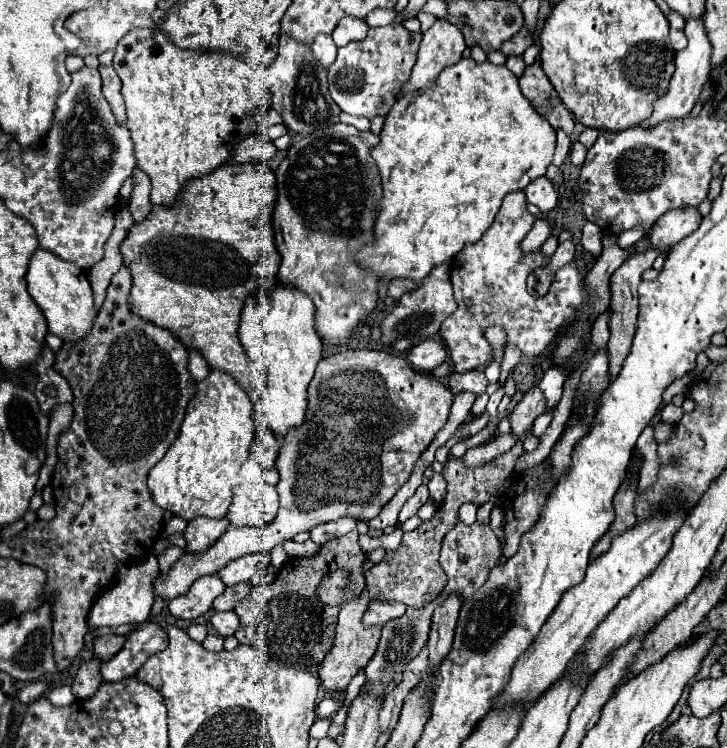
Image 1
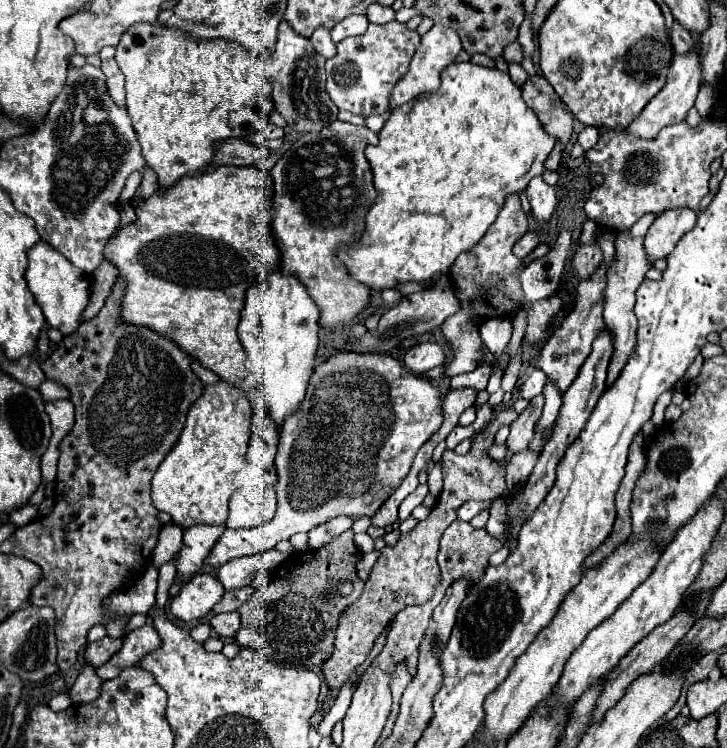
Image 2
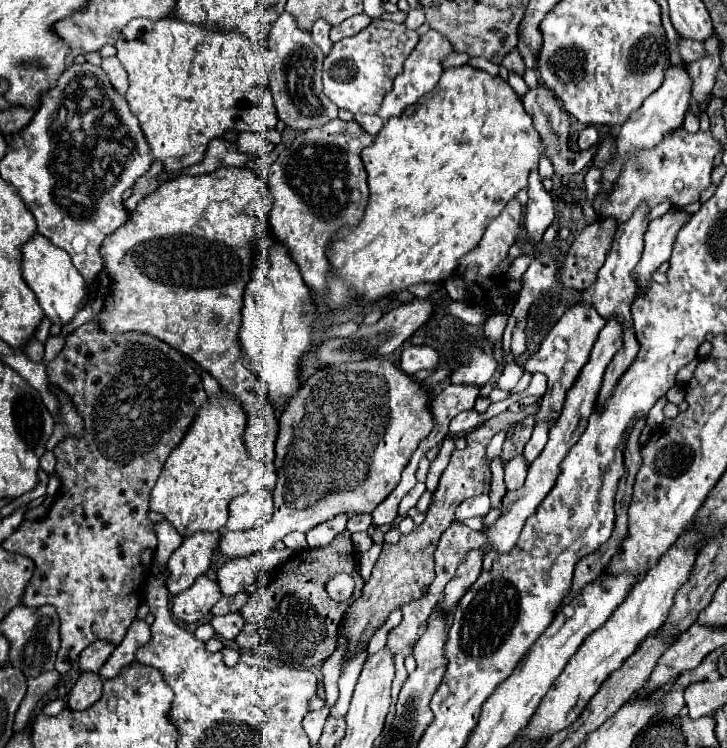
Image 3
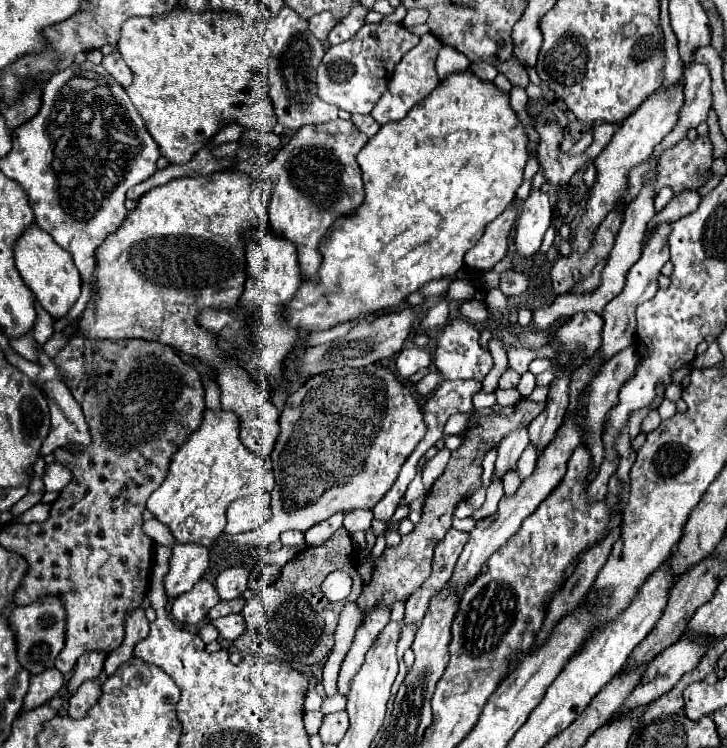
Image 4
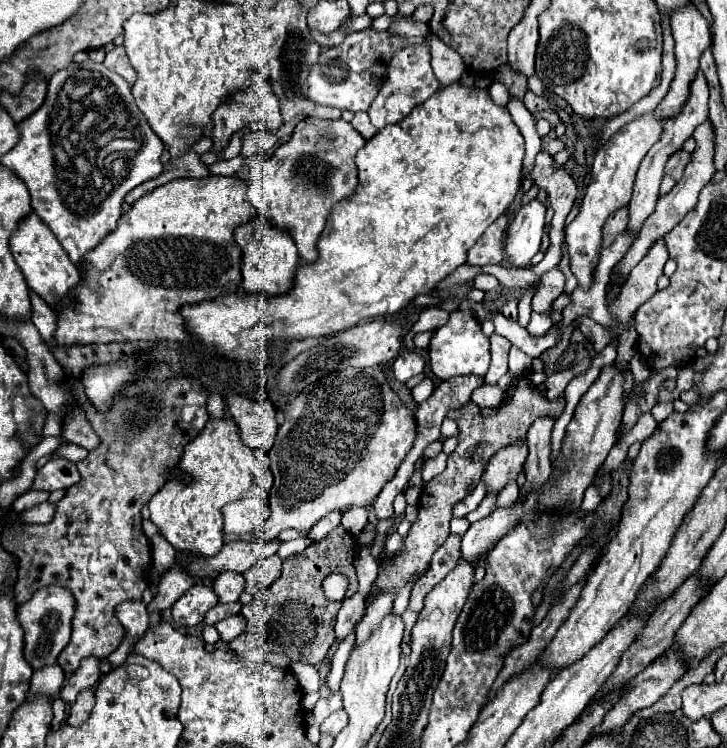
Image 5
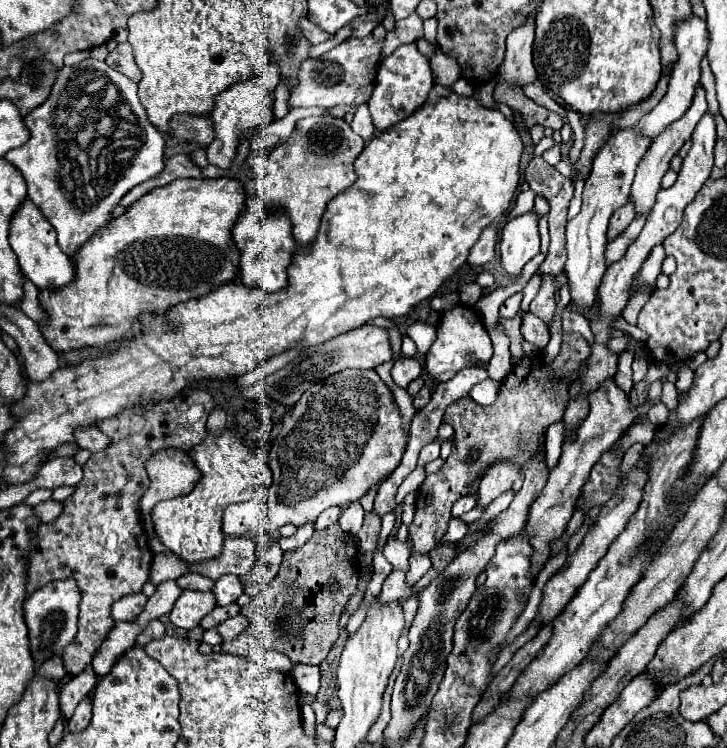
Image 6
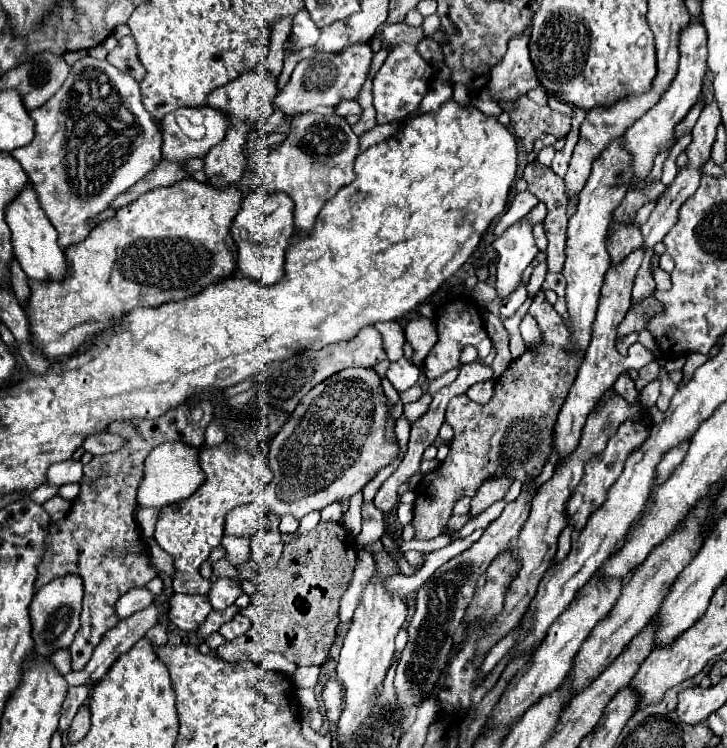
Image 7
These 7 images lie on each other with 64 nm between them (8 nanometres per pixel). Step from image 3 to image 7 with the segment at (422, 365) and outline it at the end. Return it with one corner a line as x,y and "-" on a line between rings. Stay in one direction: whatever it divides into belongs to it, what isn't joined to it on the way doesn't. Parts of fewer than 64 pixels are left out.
400,358
400,360
392,362
390,368
388,368
388,374
386,374
386,378
392,382
392,386
398,392
404,392
412,384
416,384
418,376
420,376
420,368
416,364
412,364
410,360
406,360
406,358

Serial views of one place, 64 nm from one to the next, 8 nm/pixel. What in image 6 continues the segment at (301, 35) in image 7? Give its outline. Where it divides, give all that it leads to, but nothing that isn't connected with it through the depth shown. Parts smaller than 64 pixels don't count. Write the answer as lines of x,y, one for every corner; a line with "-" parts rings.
302,18
300,20
300,28
302,28
302,34
310,40
310,44
320,44
320,42
326,42
330,38
330,34
322,32
316,24
312,24
308,18

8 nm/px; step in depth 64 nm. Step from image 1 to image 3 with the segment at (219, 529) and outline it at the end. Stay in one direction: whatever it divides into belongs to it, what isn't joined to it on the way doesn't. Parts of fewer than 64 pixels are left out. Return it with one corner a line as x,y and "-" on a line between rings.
198,532
184,538
182,546
168,560
168,570
172,572
168,580
168,592
172,596
184,592
208,570
212,550
218,546
218,540
220,532

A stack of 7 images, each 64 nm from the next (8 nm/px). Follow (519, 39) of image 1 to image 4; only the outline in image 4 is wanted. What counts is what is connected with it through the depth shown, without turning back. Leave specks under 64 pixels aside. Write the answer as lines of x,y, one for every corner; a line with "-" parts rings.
514,56
510,60
506,60
504,64
500,64
498,70
504,72
512,84
518,84
518,86
524,86
524,88
528,86
528,72
522,64
518,64
518,60
514,60

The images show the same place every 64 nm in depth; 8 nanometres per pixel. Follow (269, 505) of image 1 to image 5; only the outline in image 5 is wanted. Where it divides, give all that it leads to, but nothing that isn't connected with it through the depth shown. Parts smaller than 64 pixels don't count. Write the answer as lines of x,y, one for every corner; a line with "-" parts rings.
262,496
242,498
224,506
224,534
242,536
250,534
270,516
270,508

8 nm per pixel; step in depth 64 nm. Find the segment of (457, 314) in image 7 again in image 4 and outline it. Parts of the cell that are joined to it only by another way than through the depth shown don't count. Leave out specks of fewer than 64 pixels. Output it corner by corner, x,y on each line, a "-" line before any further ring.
456,318
452,320
452,324
440,334
438,338
438,348
434,352
434,364
438,368
438,372
442,374
442,378
446,380
478,380
482,382
484,376
492,370
494,360
490,356
490,352
486,352
480,346
480,332
474,328
474,324

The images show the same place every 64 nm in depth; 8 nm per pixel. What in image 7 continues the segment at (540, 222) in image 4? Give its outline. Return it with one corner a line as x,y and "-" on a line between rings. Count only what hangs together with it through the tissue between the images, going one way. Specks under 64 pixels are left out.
522,218
492,242
494,250
498,252
496,292
502,296
510,294
518,286
524,268
538,254
532,228
534,226
530,224
530,220

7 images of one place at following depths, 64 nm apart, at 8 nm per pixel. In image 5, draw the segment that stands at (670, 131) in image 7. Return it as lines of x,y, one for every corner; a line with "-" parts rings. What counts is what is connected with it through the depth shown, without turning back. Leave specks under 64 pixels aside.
686,4
686,8
680,8
678,12
672,12
670,14
670,26
672,26
672,36
674,36
674,42
676,42
676,62
678,62
678,70
676,70
676,76
670,84
670,90
666,94
666,98
660,102
660,106
656,108
658,112
662,110
662,116
676,116
688,96
688,84
692,82
696,70
698,70
698,58
700,54
710,48
710,24
706,18
702,18
702,14
698,12
698,8
694,8
694,4

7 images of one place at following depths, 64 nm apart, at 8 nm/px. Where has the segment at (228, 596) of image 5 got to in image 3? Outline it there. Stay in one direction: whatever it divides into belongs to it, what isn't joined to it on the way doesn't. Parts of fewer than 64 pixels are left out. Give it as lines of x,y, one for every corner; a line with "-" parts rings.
266,550
258,554
250,554
244,558
228,560
218,570
218,584
224,596
234,596
236,592
252,586
256,578
266,572
274,570
276,566
284,564
292,556
292,550

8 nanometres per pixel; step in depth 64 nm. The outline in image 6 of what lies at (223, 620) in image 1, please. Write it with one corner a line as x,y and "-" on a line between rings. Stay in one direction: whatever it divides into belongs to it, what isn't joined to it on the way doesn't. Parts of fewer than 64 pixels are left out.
238,614
238,616
228,618
228,620
224,620
222,624
218,624
216,630
218,630
218,634
222,636
224,642
230,642
230,640
234,640
246,626
248,626
248,620
246,620
242,614

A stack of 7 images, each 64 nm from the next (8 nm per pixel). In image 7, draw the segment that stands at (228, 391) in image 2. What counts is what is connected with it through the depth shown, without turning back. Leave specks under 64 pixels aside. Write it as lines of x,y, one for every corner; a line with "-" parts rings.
222,442
214,448
202,446
200,448
200,468
206,474
204,484
188,500
170,504
166,508
160,508
160,516
158,516
158,524
156,524
156,532
154,532
154,540
158,542
158,546
174,558
176,574
172,578
172,588
174,588
174,592
184,592
184,594
208,594
210,592
212,582
200,576
200,564
210,556
210,552
216,546
220,546
222,536
224,536
224,516
240,504
260,500
260,494
262,494
264,486
268,485
273,479
272,471
267,465
264,468
264,464
256,462
250,452
240,450
230,442

